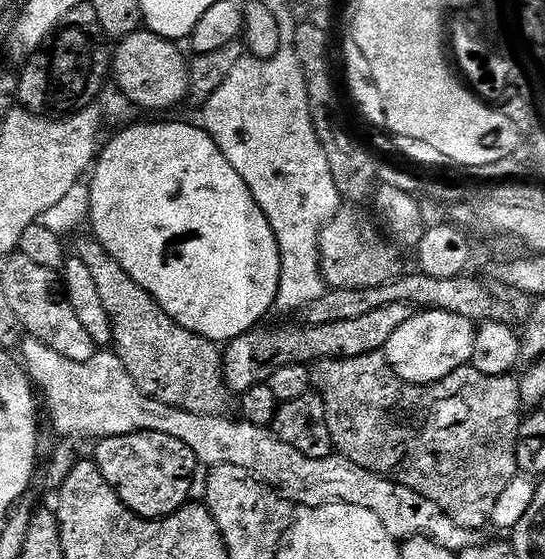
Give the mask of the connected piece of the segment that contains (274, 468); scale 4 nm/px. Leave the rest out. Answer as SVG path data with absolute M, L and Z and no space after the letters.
M30 337L22 342L22 351L24 370L40 394L43 393L50 411L49 417L61 437L89 437L91 441L98 441L109 436L128 435L137 431L165 433L186 443L200 464L205 463L207 467L217 464L233 464L243 467L267 486L278 489L291 500L292 504L300 508L320 507L326 503L345 503L369 509L370 512L377 515L386 531L401 541L417 536L437 535L441 529L441 523L445 521L443 510L436 502L429 501L423 495L409 490L407 486L393 482L386 476L363 469L355 462L342 458L338 454L330 455L327 459L305 457L305 453L297 453L297 449L282 443L274 433L269 433L266 427L255 427L244 419L233 421L227 415L189 413L187 410L167 406L149 397L140 390L138 383L133 381L133 377L129 376L129 371L125 369L119 355L113 351L100 350L89 361L69 361L55 350L49 349L44 343Z

